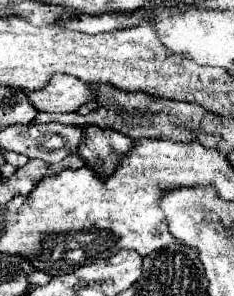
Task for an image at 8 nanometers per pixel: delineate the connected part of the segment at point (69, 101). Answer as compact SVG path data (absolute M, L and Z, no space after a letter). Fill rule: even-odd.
M54 76L42 90L24 90L24 94L38 112L76 112L82 104L94 100L90 86L72 76Z

